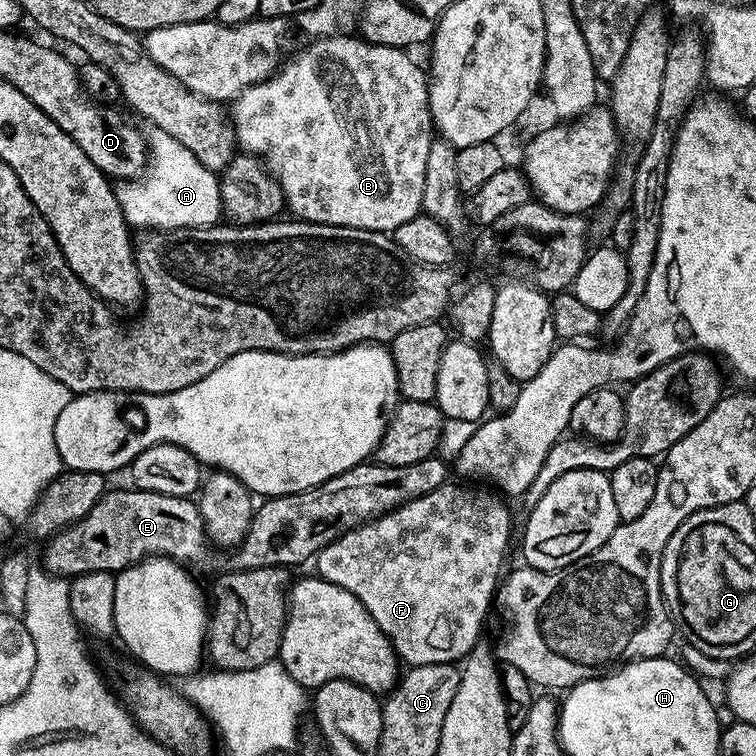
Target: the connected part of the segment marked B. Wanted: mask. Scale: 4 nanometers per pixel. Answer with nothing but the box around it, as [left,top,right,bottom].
[230,34,434,234]

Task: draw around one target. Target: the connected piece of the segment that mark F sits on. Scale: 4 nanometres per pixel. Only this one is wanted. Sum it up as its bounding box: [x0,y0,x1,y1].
[314,482,512,666]

